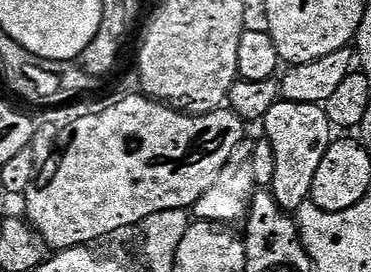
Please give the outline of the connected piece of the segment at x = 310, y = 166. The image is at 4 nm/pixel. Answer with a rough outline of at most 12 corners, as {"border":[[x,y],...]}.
{"border":[[279,99],[263,122],[282,210],[310,200],[335,131],[324,106]]}

